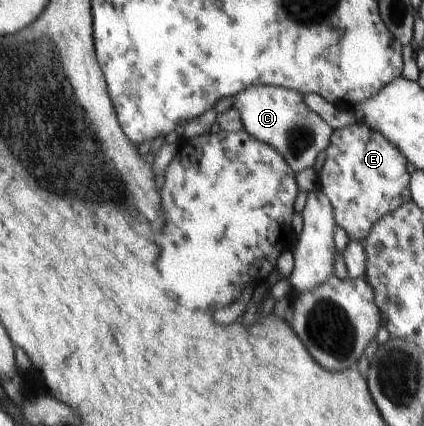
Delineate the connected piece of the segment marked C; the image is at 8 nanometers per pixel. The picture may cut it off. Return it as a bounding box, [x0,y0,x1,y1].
[231,83,333,174]

